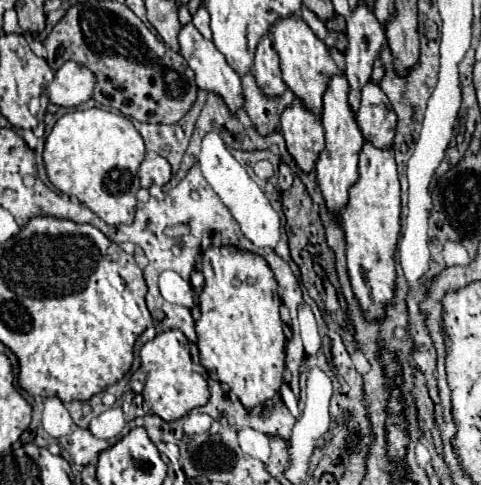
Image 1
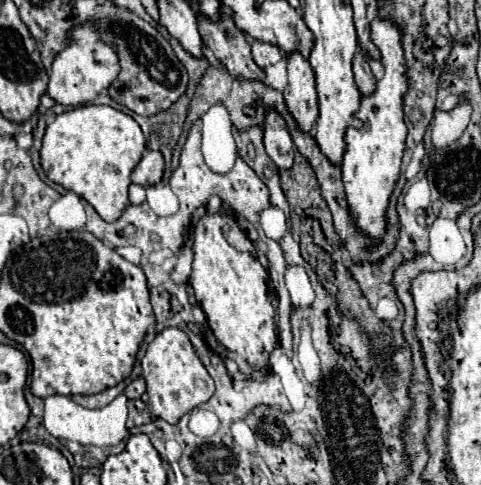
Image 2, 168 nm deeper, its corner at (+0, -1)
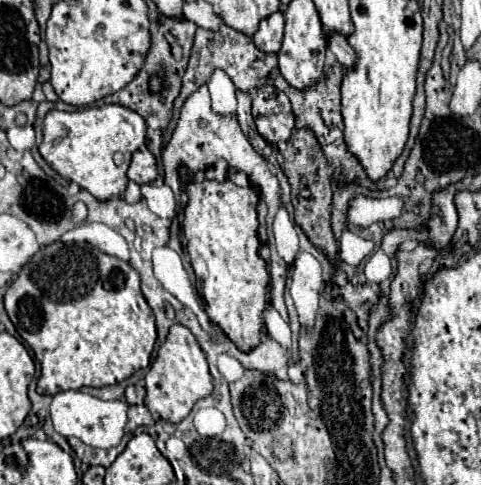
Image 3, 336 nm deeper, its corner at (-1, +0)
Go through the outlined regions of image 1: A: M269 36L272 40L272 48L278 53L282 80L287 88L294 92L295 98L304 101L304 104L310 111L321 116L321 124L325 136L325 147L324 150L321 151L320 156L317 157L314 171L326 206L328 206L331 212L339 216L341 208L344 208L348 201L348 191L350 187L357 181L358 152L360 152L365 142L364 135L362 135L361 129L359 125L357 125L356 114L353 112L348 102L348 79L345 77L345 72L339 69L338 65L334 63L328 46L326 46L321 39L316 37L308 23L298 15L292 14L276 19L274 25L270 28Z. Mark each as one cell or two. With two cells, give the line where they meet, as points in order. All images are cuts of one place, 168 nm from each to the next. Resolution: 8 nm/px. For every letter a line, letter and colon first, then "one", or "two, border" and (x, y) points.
A: two, border (343, 72), (334, 74), (327, 81), (322, 95), (320, 114)

